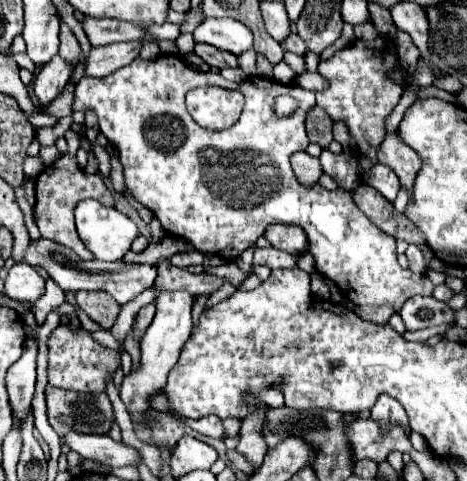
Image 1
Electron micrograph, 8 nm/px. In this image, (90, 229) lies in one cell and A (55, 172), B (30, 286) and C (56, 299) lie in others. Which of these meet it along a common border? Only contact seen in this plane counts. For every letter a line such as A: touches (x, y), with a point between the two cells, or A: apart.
A: touches (77, 230)
B: apart
C: apart

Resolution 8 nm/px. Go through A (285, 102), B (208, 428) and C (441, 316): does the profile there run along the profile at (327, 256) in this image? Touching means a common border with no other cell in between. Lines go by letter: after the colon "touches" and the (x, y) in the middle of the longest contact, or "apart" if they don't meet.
A: touches (276, 109)
B: apart
C: touches (410, 297)

